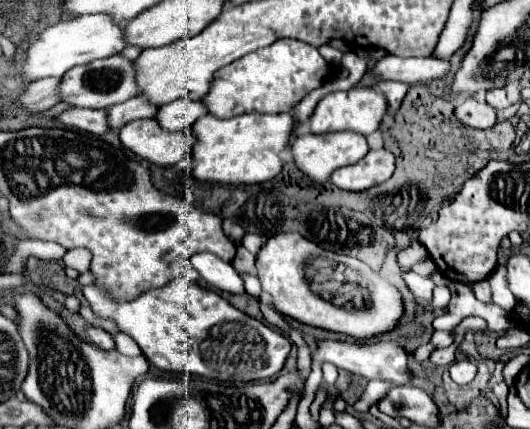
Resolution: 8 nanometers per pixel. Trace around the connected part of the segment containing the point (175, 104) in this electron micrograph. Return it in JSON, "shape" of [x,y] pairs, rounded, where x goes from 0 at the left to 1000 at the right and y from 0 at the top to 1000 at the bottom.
{"shape":[[[334,231],[308,249],[300,249],[292,282],[311,305],[345,305],[372,282],[372,273],[387,268],[387,245],[379,235],[357,235],[357,231]]]}

